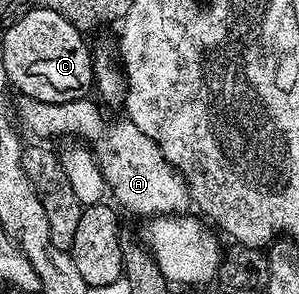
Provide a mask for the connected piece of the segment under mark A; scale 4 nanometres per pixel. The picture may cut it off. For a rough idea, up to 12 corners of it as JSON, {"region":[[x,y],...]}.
{"region":[[90,96],[23,97],[35,139],[81,140],[109,193],[141,216],[187,213],[190,187],[129,118]]}

